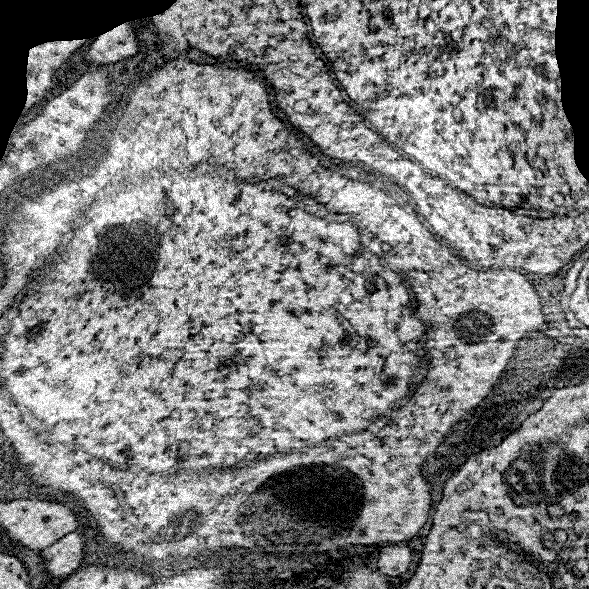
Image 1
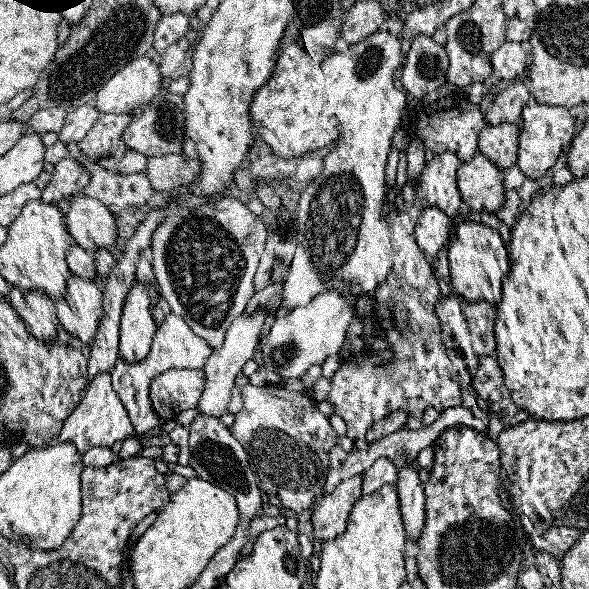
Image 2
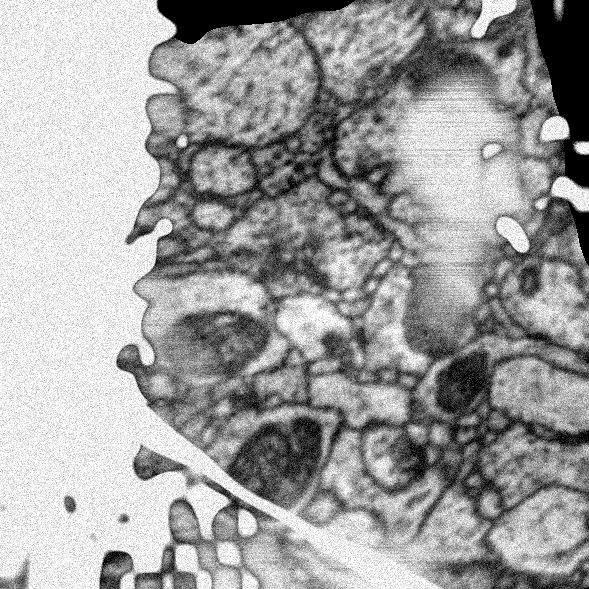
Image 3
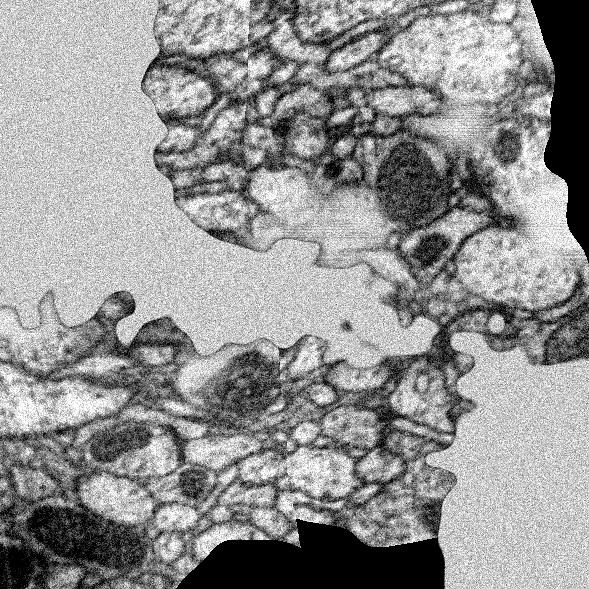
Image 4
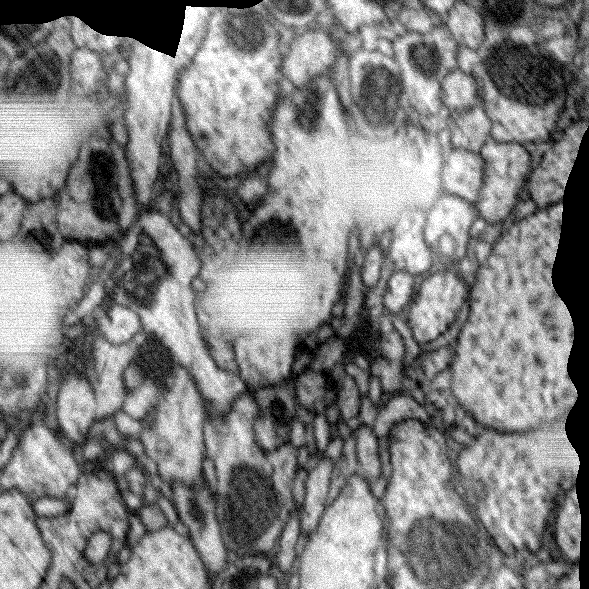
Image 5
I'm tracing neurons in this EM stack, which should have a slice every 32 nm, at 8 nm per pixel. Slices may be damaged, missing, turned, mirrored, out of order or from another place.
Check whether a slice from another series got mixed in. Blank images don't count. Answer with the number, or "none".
1

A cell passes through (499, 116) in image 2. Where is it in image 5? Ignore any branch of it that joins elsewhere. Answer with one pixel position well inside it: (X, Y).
(470, 133)

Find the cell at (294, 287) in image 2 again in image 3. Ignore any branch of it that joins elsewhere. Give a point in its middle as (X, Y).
(204, 327)

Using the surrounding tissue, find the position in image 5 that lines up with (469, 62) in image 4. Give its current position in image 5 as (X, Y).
(330, 574)

